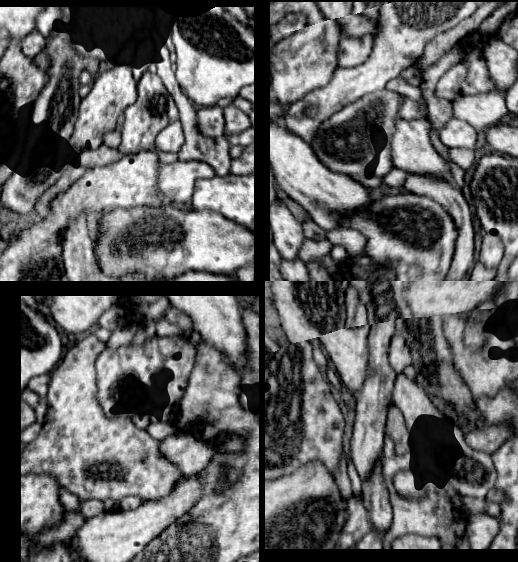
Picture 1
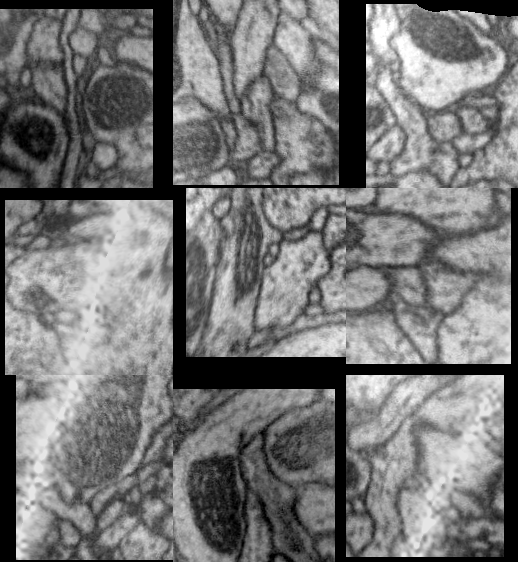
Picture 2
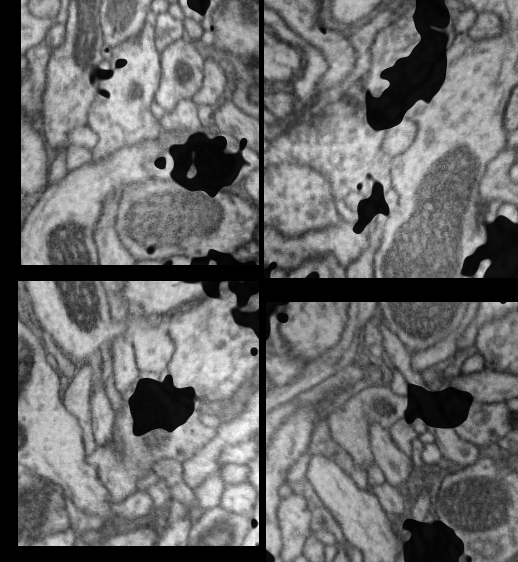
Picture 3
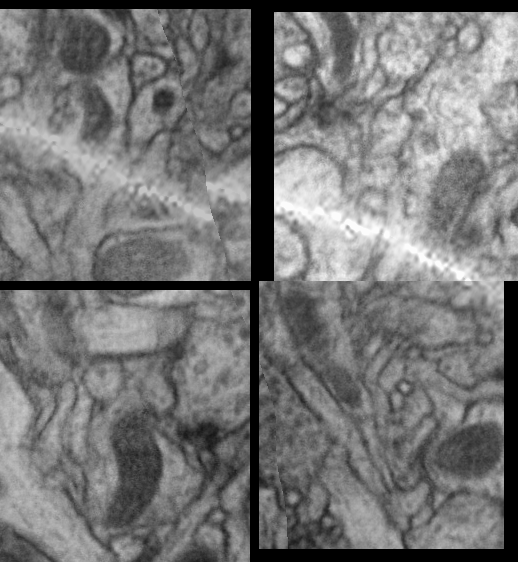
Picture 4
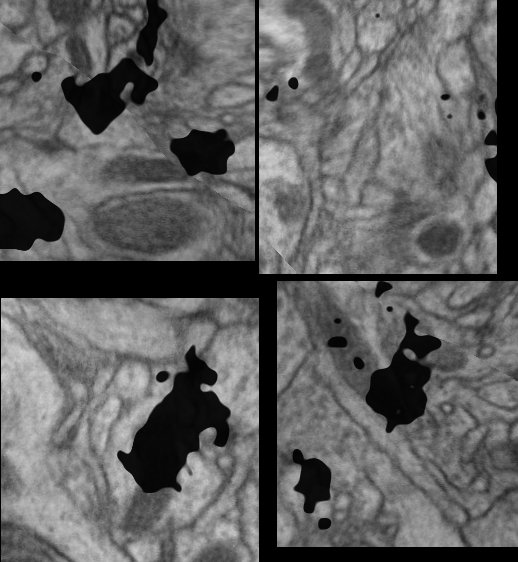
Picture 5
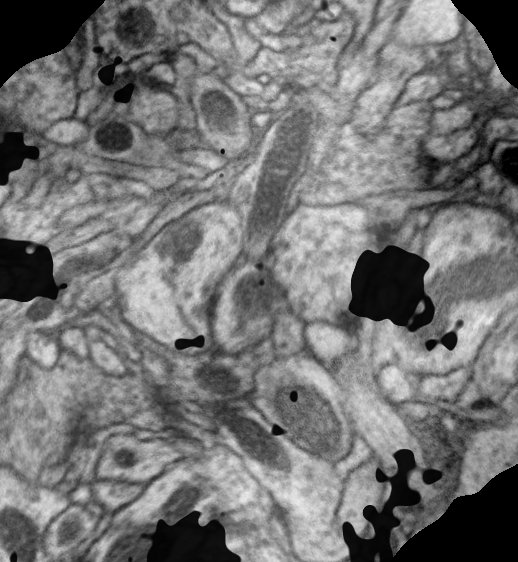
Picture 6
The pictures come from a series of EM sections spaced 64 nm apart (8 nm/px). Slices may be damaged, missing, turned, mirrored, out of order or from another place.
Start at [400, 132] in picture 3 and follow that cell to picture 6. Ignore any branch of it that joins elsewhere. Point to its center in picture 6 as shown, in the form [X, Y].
[46, 306]

